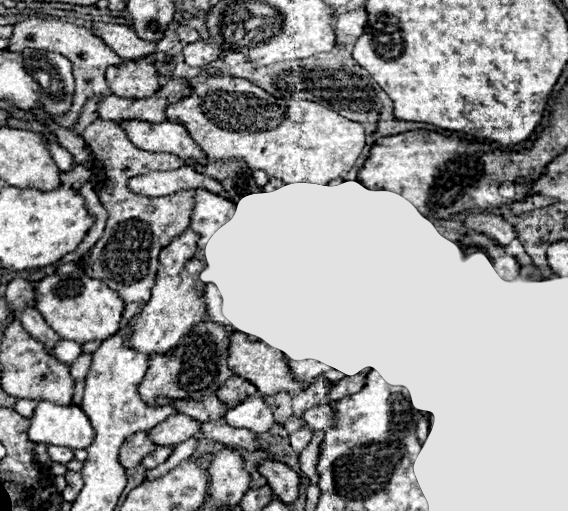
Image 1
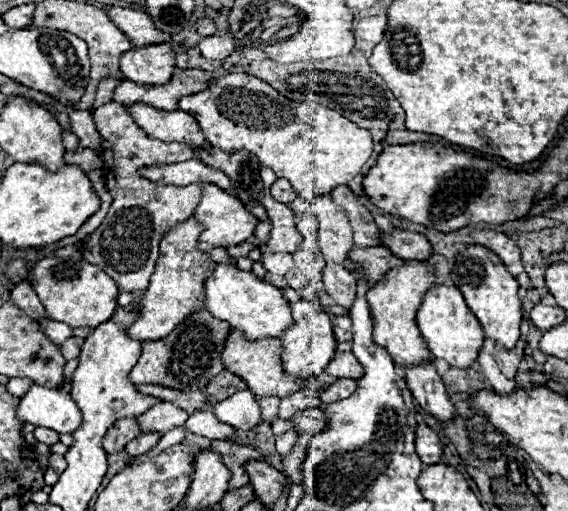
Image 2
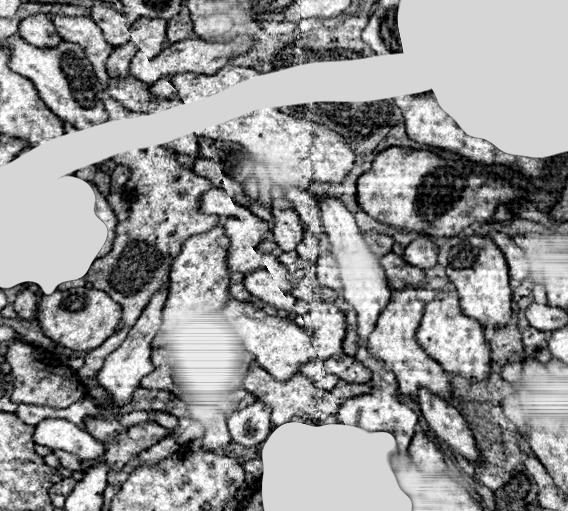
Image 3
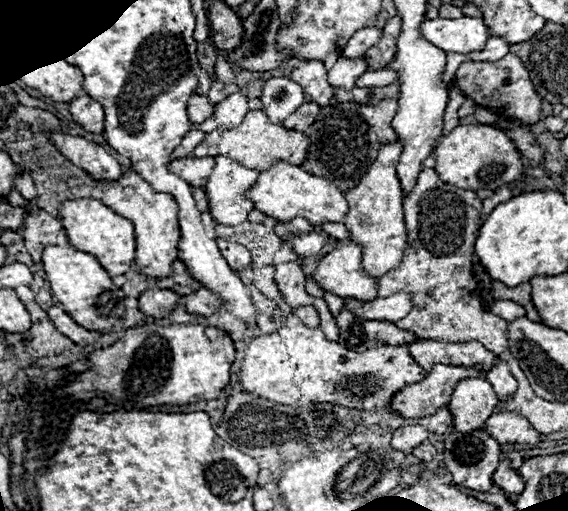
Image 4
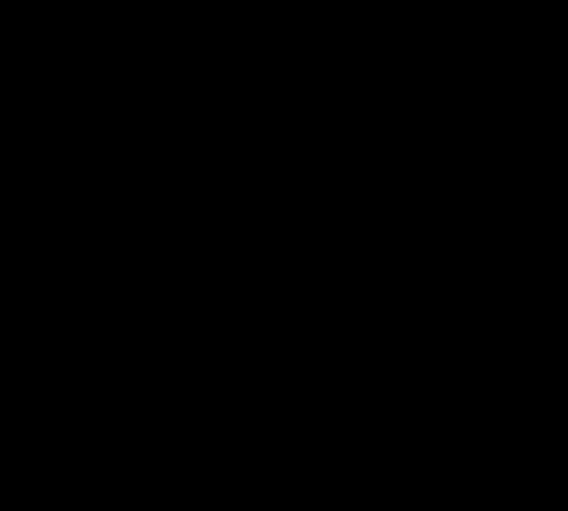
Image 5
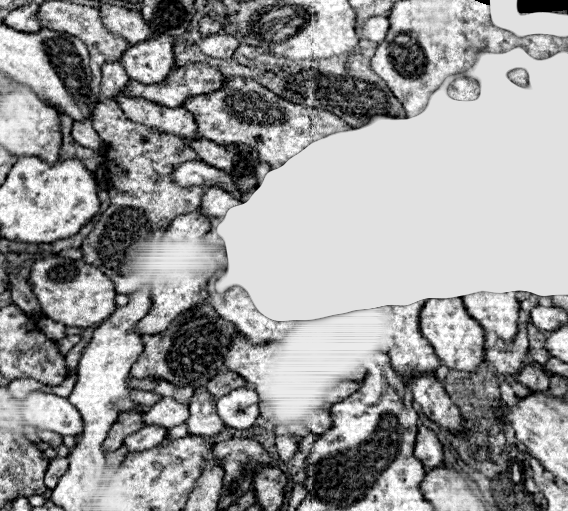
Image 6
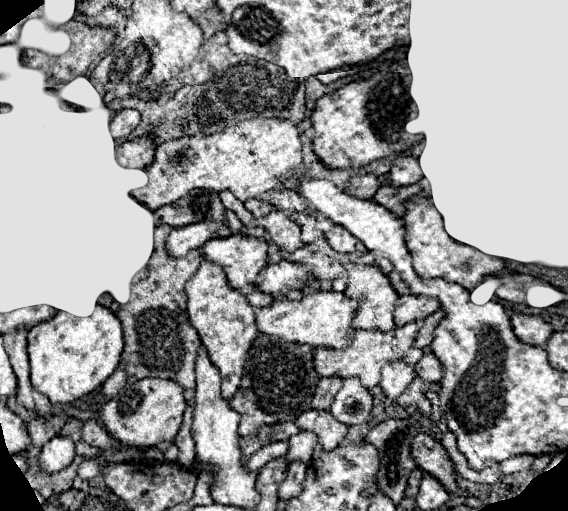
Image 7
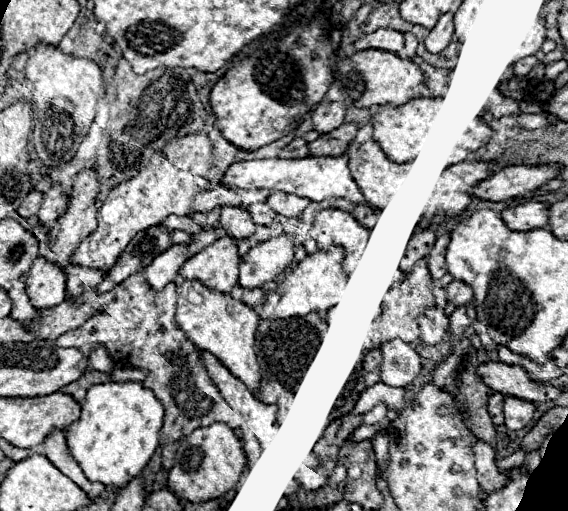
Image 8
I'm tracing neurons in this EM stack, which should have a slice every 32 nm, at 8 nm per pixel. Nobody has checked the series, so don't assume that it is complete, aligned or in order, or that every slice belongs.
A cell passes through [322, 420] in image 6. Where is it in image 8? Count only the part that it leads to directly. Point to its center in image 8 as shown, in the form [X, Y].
[458, 293]

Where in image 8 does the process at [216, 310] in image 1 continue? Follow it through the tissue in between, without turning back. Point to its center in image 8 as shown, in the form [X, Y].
[318, 282]

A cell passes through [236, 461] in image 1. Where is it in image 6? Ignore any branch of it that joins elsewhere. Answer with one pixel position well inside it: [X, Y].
[202, 504]

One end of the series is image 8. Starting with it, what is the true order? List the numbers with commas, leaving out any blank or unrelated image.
8, 3, 7, 4, 6, 2, 1

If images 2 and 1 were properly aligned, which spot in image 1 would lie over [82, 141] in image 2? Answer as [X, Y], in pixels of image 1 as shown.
[73, 158]

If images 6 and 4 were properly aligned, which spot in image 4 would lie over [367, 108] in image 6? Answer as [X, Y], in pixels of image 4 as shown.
[249, 421]

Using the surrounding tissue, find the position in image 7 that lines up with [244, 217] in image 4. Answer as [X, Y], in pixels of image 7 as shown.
[349, 279]

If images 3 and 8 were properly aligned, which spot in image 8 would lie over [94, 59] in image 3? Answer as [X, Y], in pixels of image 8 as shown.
[11, 334]

